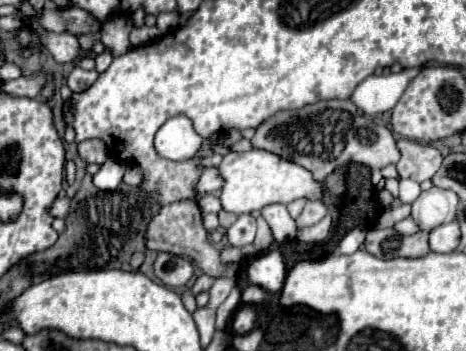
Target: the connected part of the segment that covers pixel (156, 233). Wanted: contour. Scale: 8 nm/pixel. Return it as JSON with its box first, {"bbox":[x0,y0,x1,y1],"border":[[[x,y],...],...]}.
{"bbox":[145,200,237,278],"border":[[[181,200],[181,202],[173,202],[173,204],[163,206],[161,212],[149,222],[145,242],[147,242],[147,248],[151,248],[151,250],[169,252],[169,254],[177,254],[177,256],[185,256],[185,258],[195,260],[195,264],[199,264],[203,268],[203,272],[213,278],[235,276],[235,272],[237,272],[237,266],[223,266],[219,262],[219,252],[209,242],[209,234],[203,228],[201,210],[195,200]]]}

